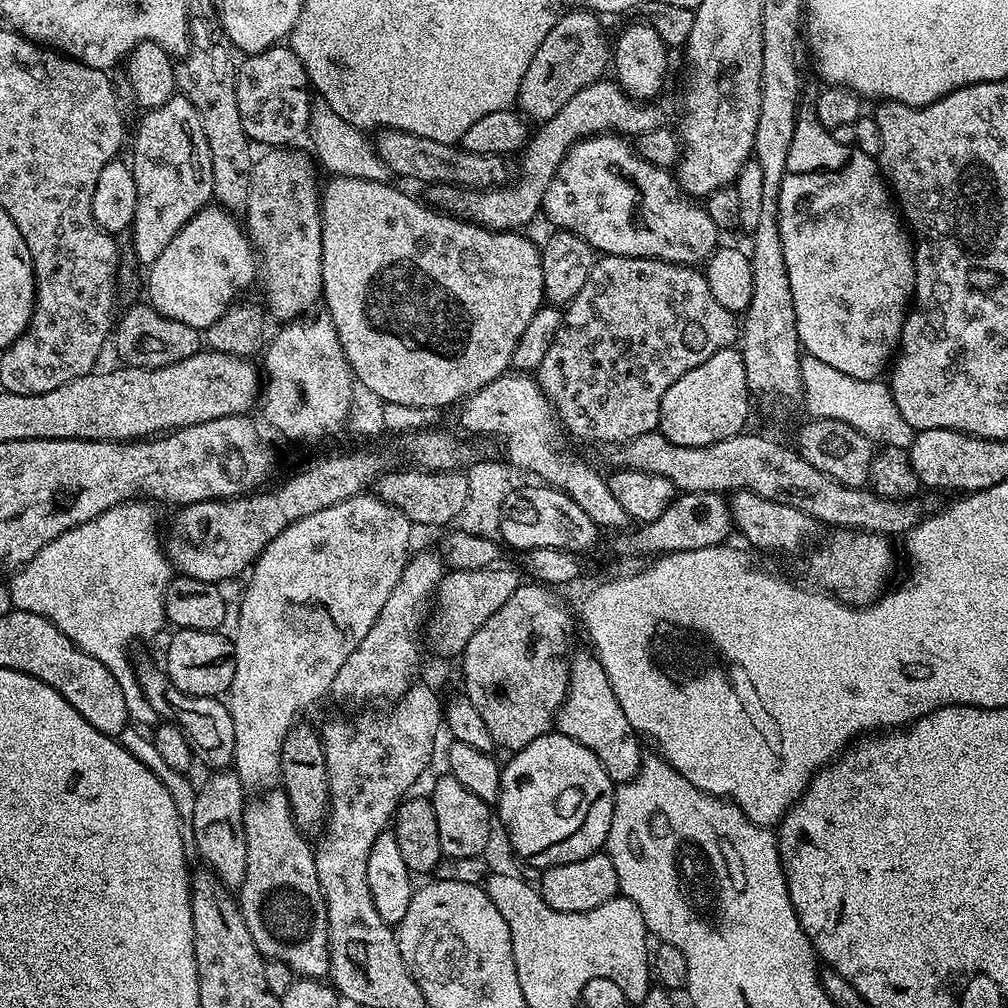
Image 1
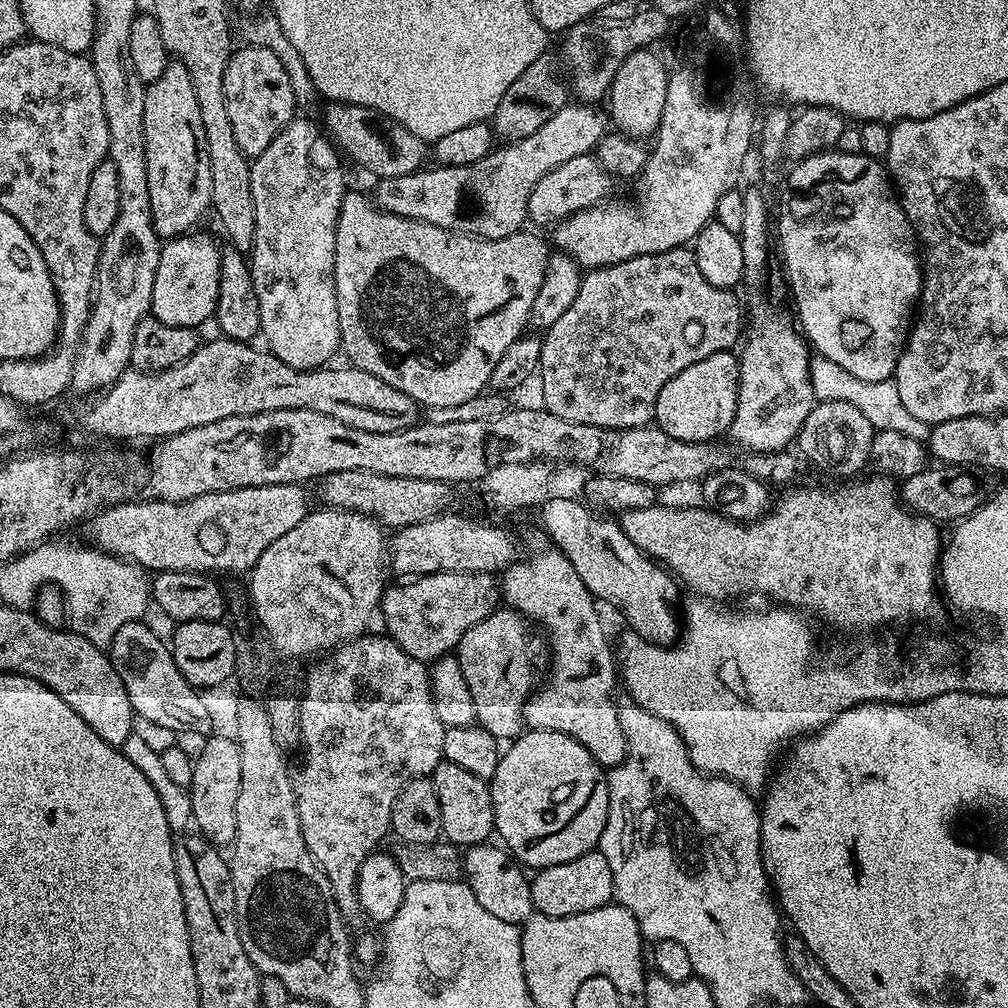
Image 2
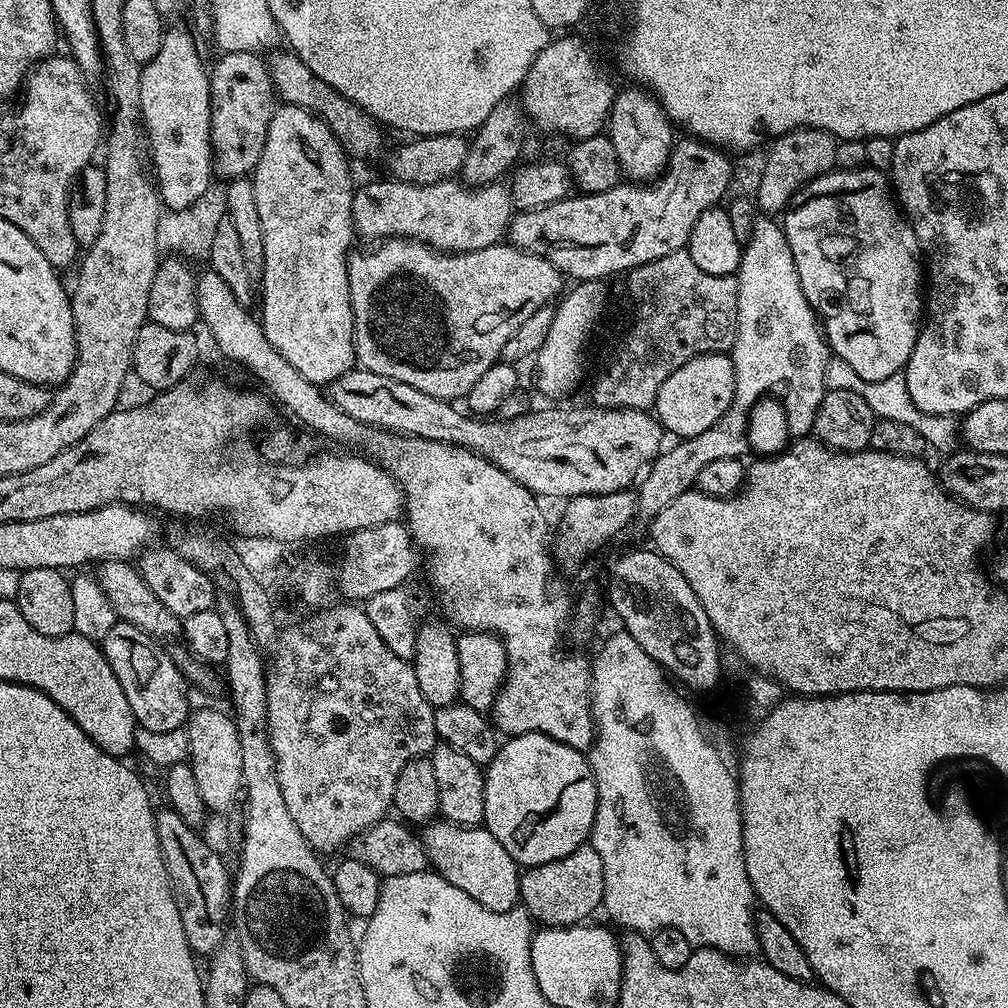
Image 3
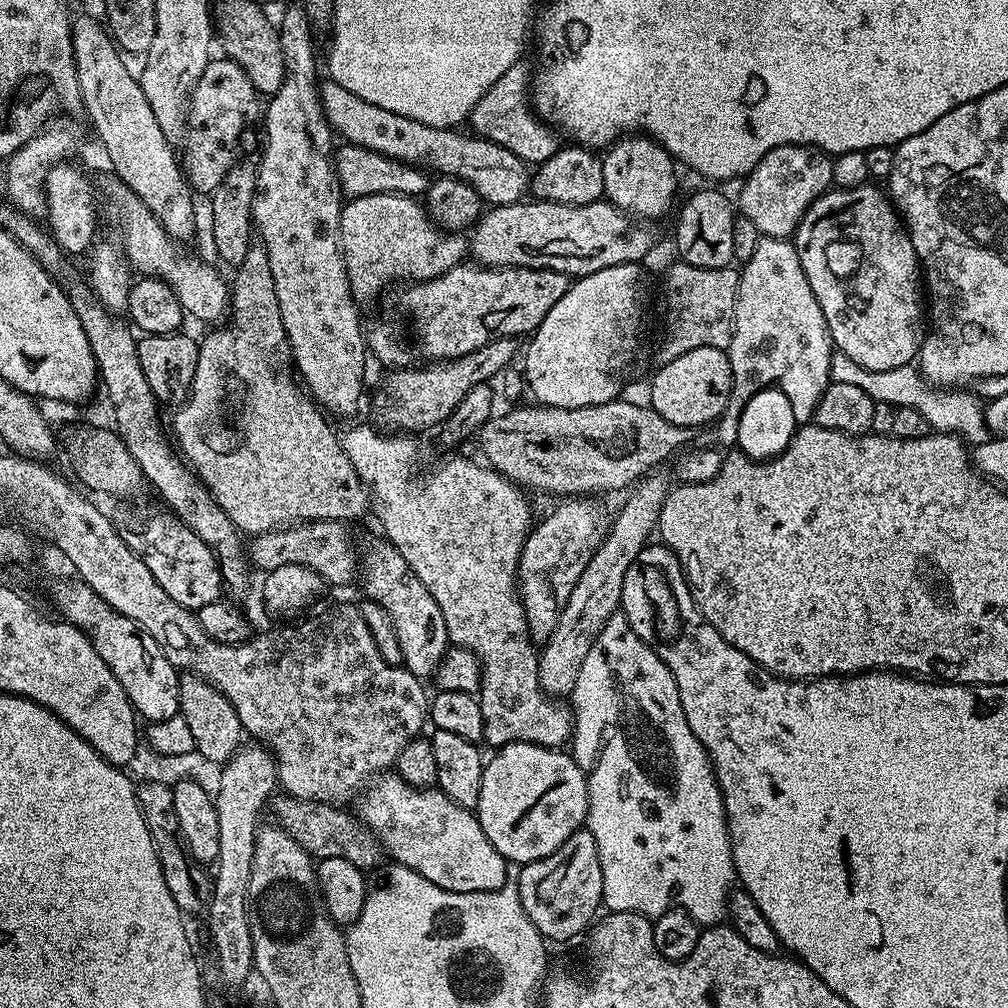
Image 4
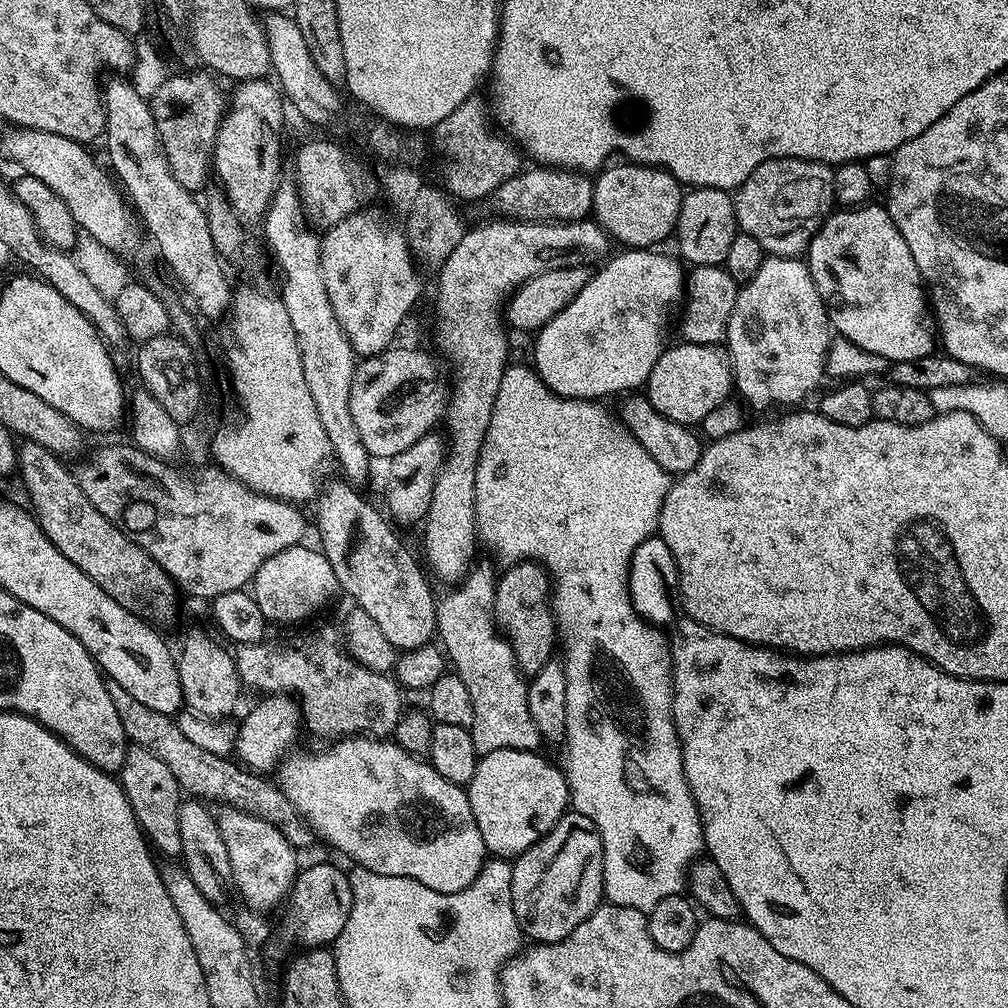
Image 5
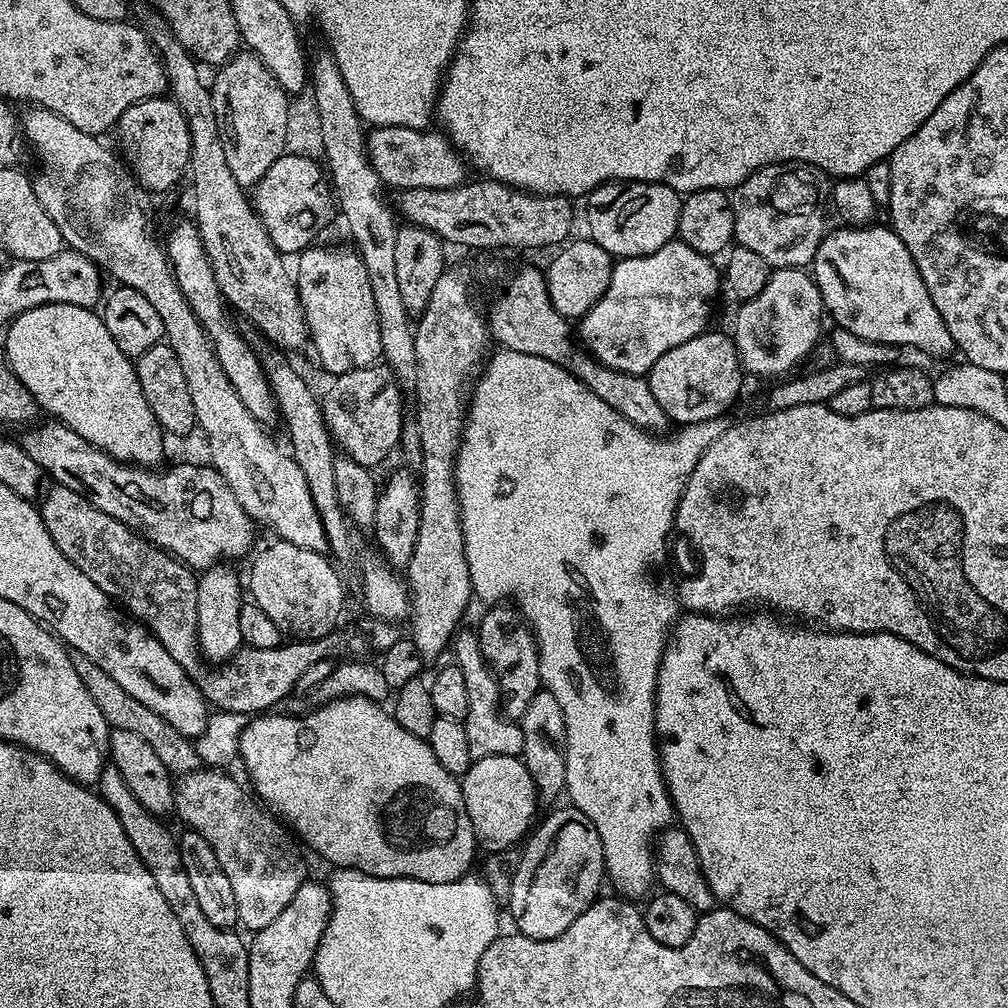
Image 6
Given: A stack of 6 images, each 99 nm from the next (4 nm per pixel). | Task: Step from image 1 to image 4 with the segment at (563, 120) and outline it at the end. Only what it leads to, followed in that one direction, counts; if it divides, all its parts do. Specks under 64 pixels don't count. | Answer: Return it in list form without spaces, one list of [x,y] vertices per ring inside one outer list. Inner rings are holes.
[[[366,194],[351,197],[340,209],[340,250],[344,254],[344,269],[357,301],[372,300],[391,280],[399,276],[412,276],[413,281],[429,280],[446,274],[454,266],[465,263],[470,252],[467,235],[449,232],[439,227],[428,215],[428,209],[415,196],[390,194]]]

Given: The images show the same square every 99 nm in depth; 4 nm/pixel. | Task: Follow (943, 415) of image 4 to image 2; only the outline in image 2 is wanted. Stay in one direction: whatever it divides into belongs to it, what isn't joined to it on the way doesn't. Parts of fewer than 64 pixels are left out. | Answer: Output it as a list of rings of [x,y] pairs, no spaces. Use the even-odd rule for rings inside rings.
[[[819,354],[811,357],[808,369],[810,370],[810,386],[814,390],[817,401],[850,402],[850,406],[858,406],[858,410],[866,414],[866,419],[877,432],[898,430],[898,434],[910,434],[910,438],[927,441],[930,431],[929,424],[914,418],[914,414],[910,414],[910,410],[902,406],[902,397],[898,394],[895,379],[882,382],[862,382],[862,378],[854,378],[854,374],[842,370],[838,362],[830,362],[825,356]]]

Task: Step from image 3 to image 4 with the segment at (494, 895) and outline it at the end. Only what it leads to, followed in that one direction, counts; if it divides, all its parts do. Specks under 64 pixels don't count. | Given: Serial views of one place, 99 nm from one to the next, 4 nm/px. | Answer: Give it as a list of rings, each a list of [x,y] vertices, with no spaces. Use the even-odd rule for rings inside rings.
[[[380,774],[363,789],[359,800],[359,819],[371,829],[383,851],[389,857],[392,855],[391,859],[395,863],[406,866],[422,874],[422,878],[434,882],[434,886],[442,886],[442,890],[451,892],[493,892],[509,879],[509,865],[504,856],[494,850],[490,838],[486,838],[475,811],[458,806],[458,802],[451,800],[439,788],[412,788],[401,776]]]

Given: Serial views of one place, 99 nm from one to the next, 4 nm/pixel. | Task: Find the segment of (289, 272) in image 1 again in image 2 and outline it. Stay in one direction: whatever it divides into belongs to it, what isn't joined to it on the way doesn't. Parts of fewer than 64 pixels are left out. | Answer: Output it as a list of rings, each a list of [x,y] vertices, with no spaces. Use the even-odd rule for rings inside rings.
[[[294,118],[286,127],[262,150],[260,156],[251,161],[252,177],[250,178],[250,190],[254,194],[254,242],[250,253],[250,267],[254,278],[254,294],[258,294],[258,314],[260,315],[260,336],[265,340],[272,355],[277,356],[286,366],[301,370],[315,370],[325,367],[328,360],[335,352],[341,351],[340,326],[338,324],[338,298],[334,290],[334,234],[340,206],[344,201],[346,185],[344,185],[344,168],[340,165],[341,155],[338,153],[332,140],[322,131],[319,123],[308,118]]]

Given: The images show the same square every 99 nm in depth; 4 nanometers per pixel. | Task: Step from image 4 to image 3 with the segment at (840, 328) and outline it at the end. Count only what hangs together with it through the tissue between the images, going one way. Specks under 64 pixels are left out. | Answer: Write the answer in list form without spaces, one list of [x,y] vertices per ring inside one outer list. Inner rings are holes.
[[[867,166],[833,170],[825,176],[815,176],[799,192],[792,195],[787,211],[782,216],[782,227],[786,234],[786,242],[790,242],[790,254],[794,254],[794,266],[798,266],[798,282],[802,294],[806,294],[810,306],[816,309],[817,317],[822,321],[822,331],[828,347],[834,353],[835,359],[846,362],[846,366],[850,366],[854,374],[867,380],[881,380],[903,373],[922,327],[922,313],[926,308],[926,300],[922,295],[922,249],[907,215],[902,211],[894,195],[889,177],[877,168]]]

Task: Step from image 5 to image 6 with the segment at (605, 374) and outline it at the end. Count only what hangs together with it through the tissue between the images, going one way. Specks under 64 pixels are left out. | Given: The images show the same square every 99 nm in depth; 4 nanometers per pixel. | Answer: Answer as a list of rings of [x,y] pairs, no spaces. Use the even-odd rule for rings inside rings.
[[[679,238],[654,254],[617,259],[606,294],[578,321],[583,347],[608,368],[644,376],[666,350],[709,331],[712,299],[722,292],[721,269],[712,264],[713,257],[702,255]]]

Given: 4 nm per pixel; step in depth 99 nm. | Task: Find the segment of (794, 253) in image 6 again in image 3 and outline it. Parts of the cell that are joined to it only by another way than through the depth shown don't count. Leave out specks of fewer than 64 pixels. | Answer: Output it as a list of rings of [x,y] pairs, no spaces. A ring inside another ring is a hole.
[[[796,128],[785,136],[777,136],[771,145],[772,153],[760,172],[760,181],[756,184],[754,203],[761,213],[783,213],[792,200],[792,195],[799,192],[815,176],[825,176],[836,168],[834,150],[837,139],[832,133],[821,128]]]

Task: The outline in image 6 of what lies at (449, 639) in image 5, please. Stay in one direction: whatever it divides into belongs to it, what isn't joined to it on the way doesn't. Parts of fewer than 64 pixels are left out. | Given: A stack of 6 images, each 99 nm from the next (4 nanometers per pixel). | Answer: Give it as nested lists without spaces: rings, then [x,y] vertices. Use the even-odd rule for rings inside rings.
[[[457,631],[450,644],[454,663],[466,674],[466,714],[463,721],[466,726],[466,739],[470,746],[472,761],[495,756],[519,757],[522,750],[522,730],[519,723],[513,722],[500,711],[500,687],[496,681],[496,673],[482,654],[480,639],[475,631]]]

